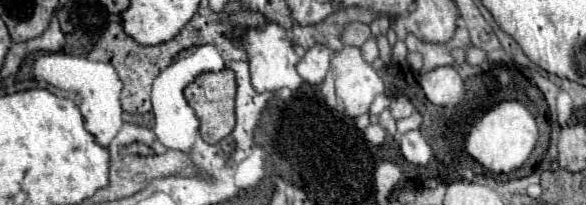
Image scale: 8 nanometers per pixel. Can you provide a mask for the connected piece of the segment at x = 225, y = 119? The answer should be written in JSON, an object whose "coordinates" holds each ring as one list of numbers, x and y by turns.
{"coordinates":[[229,68,219,72,203,72,185,88,185,98,189,106,195,110,201,122,201,136,205,142,215,144,229,136,235,128,235,74]]}

